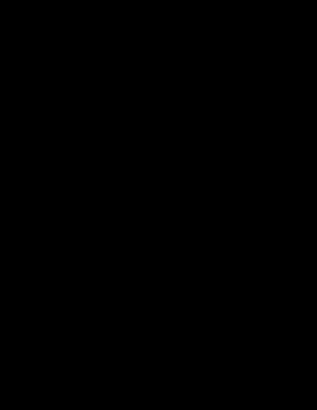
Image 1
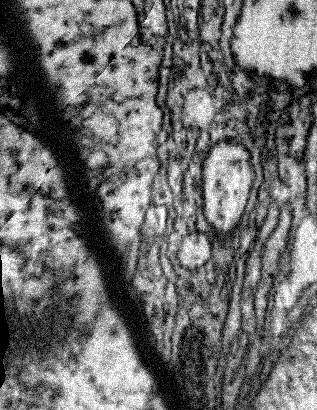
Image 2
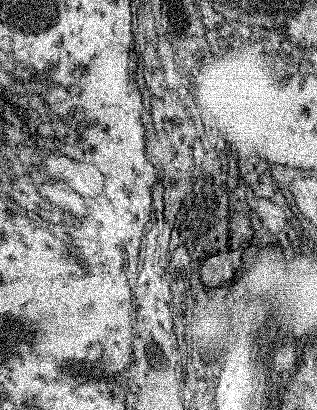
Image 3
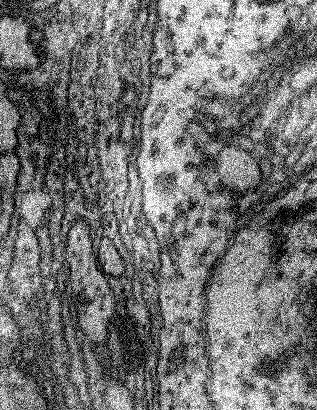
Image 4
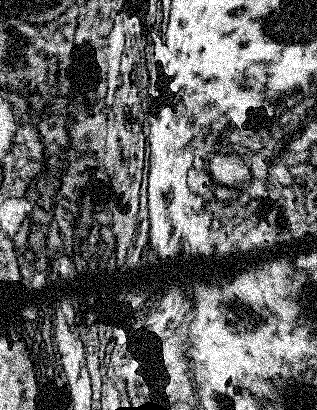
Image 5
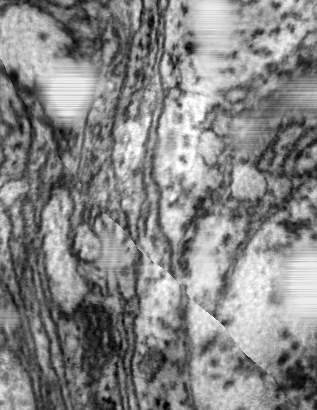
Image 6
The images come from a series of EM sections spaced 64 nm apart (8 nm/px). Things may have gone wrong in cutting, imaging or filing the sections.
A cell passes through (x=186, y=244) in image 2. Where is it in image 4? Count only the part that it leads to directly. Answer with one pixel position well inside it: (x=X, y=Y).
(x=111, y=263)

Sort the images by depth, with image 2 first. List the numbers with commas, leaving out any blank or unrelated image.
2, 6, 4, 5, 3

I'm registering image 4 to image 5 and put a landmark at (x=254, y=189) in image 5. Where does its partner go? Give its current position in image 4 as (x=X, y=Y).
(x=260, y=186)

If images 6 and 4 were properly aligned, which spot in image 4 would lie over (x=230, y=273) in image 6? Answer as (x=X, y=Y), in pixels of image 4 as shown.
(x=213, y=264)

